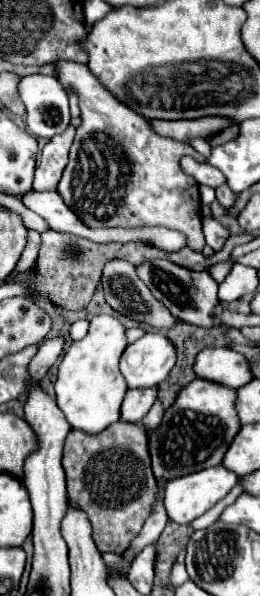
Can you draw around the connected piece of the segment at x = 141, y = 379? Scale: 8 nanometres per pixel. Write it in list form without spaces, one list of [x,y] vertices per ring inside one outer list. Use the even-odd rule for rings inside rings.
[[[147,332],[121,356],[121,374],[129,388],[149,388],[163,382],[177,360],[175,344],[159,332]]]

